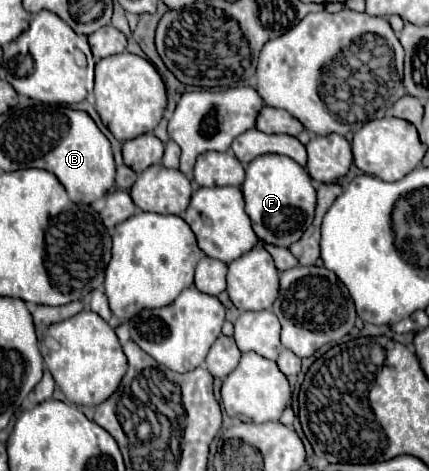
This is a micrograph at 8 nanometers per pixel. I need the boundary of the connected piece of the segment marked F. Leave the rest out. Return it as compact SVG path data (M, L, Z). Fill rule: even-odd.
M261 155L245 169L243 183L245 212L253 223L253 231L267 245L291 247L301 239L315 217L315 189L309 173L287 155Z

